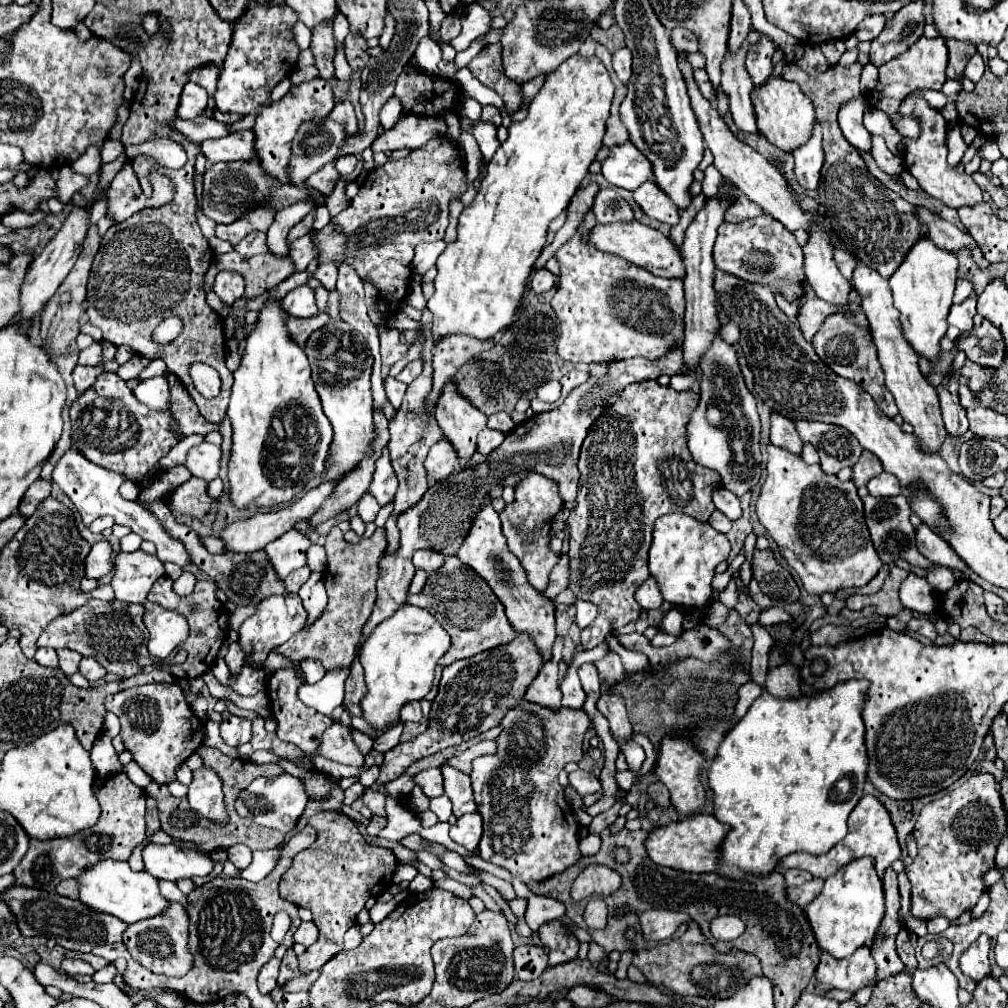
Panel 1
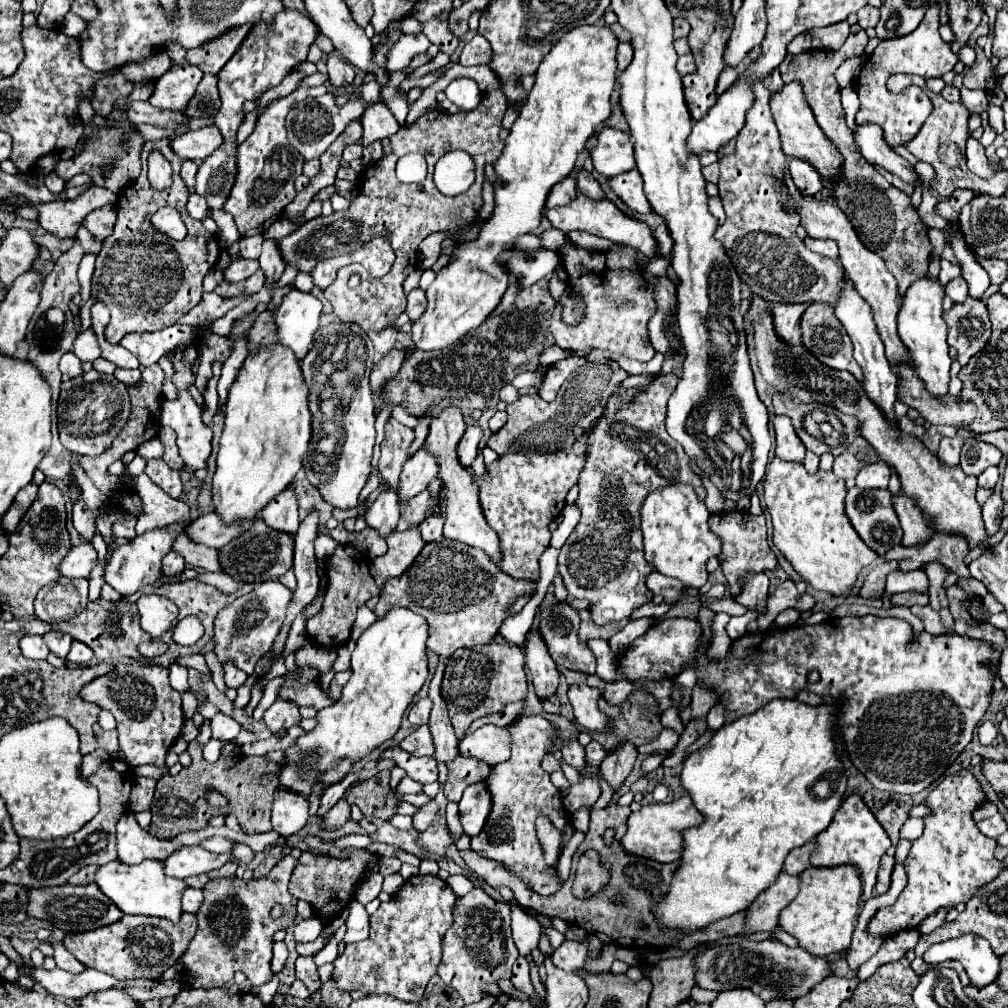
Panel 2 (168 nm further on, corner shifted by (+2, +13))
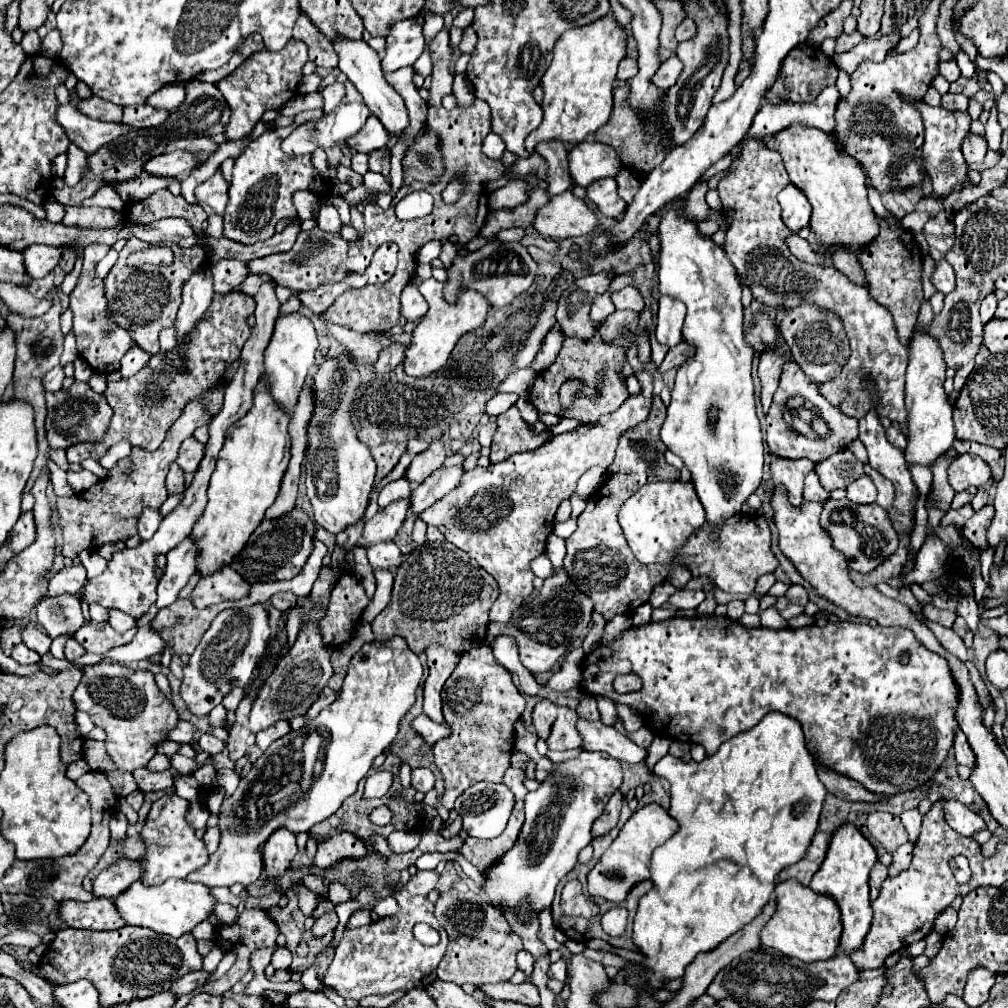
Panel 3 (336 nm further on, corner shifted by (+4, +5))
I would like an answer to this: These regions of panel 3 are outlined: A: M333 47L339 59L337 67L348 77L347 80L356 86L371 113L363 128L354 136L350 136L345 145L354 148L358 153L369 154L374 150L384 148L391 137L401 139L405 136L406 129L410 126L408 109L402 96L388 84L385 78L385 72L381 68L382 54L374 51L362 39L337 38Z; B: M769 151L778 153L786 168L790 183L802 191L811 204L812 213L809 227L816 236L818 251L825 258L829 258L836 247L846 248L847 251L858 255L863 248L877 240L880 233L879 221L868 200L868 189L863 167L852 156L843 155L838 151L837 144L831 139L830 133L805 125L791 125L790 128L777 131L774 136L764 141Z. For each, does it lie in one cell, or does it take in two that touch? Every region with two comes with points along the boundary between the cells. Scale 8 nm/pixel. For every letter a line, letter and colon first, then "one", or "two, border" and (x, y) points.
A: two, border (371, 115), (381, 123), (391, 136)
B: one

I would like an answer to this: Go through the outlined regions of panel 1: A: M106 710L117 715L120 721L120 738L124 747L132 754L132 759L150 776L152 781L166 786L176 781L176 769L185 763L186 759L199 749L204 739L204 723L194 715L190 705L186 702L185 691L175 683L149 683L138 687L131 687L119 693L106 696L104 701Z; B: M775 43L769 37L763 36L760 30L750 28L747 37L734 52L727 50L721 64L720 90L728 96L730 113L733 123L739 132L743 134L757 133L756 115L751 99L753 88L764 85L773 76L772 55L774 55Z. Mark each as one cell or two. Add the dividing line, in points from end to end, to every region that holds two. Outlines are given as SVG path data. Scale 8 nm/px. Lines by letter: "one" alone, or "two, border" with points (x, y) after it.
A: one
B: two, border (762, 35), (748, 49), (745, 56), (744, 63), (753, 87)

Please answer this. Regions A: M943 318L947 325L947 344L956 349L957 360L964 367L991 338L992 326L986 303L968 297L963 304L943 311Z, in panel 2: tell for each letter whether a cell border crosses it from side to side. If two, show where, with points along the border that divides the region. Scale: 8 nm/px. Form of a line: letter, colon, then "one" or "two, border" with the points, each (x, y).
A: one

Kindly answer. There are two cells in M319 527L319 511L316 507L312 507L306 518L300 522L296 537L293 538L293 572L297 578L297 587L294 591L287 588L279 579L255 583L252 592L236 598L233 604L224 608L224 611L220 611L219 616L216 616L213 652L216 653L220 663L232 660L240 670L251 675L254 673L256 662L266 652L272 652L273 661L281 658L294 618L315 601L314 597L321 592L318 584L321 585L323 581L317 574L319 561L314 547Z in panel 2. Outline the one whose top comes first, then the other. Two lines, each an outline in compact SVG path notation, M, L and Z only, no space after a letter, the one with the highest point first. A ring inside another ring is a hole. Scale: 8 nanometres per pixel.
M312 507L311 510L306 515L306 518L300 522L297 528L296 537L293 538L293 572L297 578L297 587L293 591L293 600L290 606L288 606L288 611L286 619L284 619L283 627L276 641L273 643L271 652L273 654L273 661L281 658L281 653L286 645L286 640L289 635L290 625L294 622L294 618L298 616L311 602L315 601L315 596L317 593L321 592L321 588L318 589L318 584L322 584L322 580L319 579L317 574L317 568L319 568L319 561L317 561L315 555L314 541L318 536L319 529L319 511L316 507Z
M270 579L255 583L252 592L240 596L233 604L220 611L215 619L214 637L216 653L219 662L232 660L240 670L246 674L254 673L256 662L266 652L271 651L273 643L281 632L284 619L286 619L288 606L293 600L293 591L282 584L279 579Z

